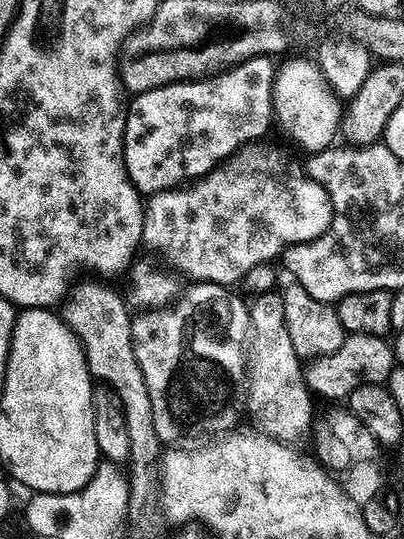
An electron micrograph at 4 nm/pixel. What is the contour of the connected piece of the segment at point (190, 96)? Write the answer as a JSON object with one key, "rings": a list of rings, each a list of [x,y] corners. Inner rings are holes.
{"rings":[[[255,56],[206,78],[192,78],[182,82],[162,84],[160,88],[148,88],[140,92],[127,105],[127,121],[123,135],[123,161],[132,186],[140,194],[164,192],[184,182],[204,176],[215,165],[226,160],[240,146],[252,138],[263,138],[267,127],[273,124],[271,95],[277,64],[272,57]]]}

